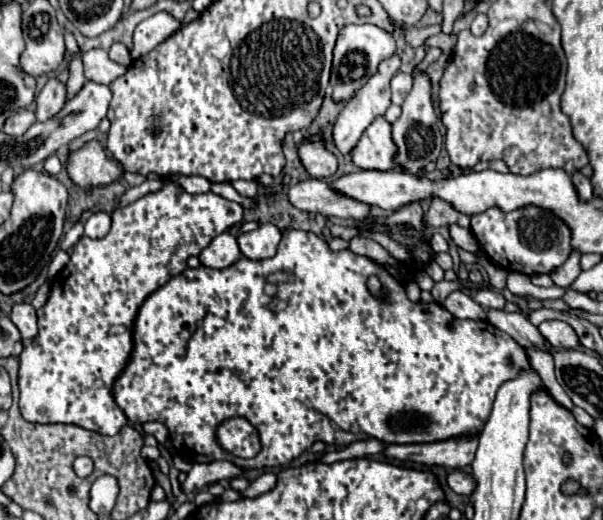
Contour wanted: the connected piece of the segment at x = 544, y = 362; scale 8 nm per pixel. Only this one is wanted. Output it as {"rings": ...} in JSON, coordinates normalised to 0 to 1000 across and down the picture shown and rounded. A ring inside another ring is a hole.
{"rings":[[[874,673],[877,696],[887,708],[887,715],[897,723],[904,746],[910,750],[910,758],[937,785],[950,785],[954,777],[947,773],[947,765],[940,762],[940,754],[934,750],[934,742],[924,735],[920,715],[917,715],[917,688],[910,685],[910,677],[897,677],[897,673]]]}

